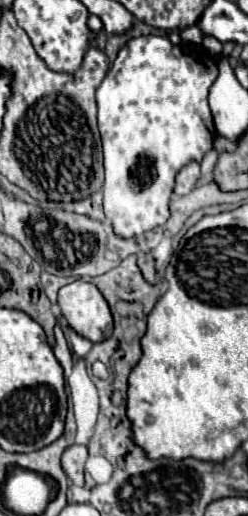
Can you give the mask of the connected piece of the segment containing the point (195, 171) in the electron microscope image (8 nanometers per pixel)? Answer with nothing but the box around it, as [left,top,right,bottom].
[175,161,201,194]

